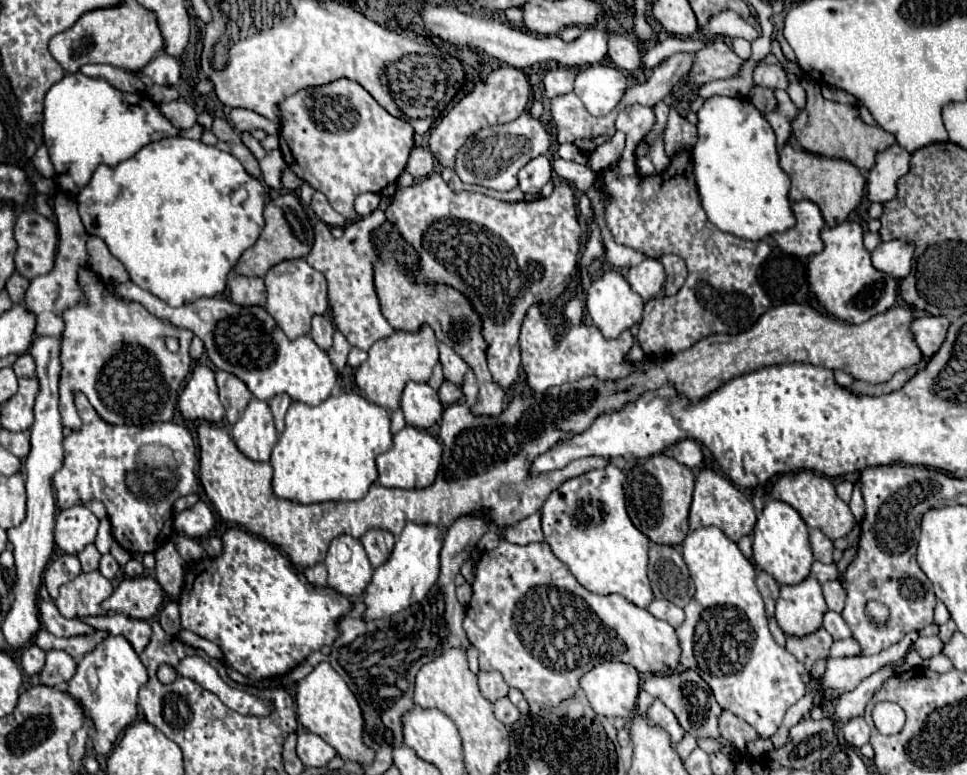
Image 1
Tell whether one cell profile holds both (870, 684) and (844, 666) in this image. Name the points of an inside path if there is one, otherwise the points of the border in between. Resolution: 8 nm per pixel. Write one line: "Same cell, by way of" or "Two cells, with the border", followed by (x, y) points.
Two cells, with the border (853, 690), (856, 689), (865, 679), (867, 679), (867, 677), (870, 677), (873, 673), (879, 671), (879, 669), (882, 669), (887, 665), (896, 666)

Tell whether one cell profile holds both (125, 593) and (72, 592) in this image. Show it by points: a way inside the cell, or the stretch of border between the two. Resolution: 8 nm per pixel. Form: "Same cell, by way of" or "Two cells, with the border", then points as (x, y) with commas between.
Two cells, with the border (114, 589), (114, 593), (102, 604), (102, 606), (105, 609), (113, 610), (114, 612), (116, 612)

